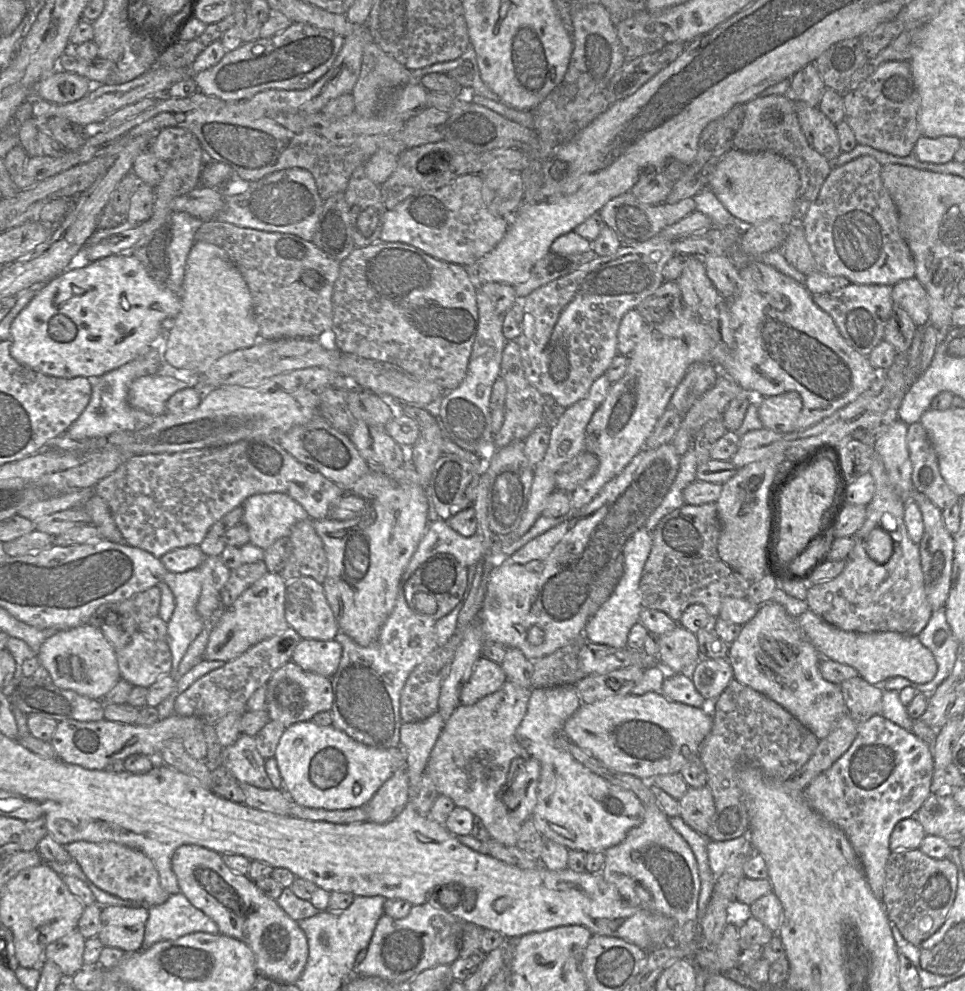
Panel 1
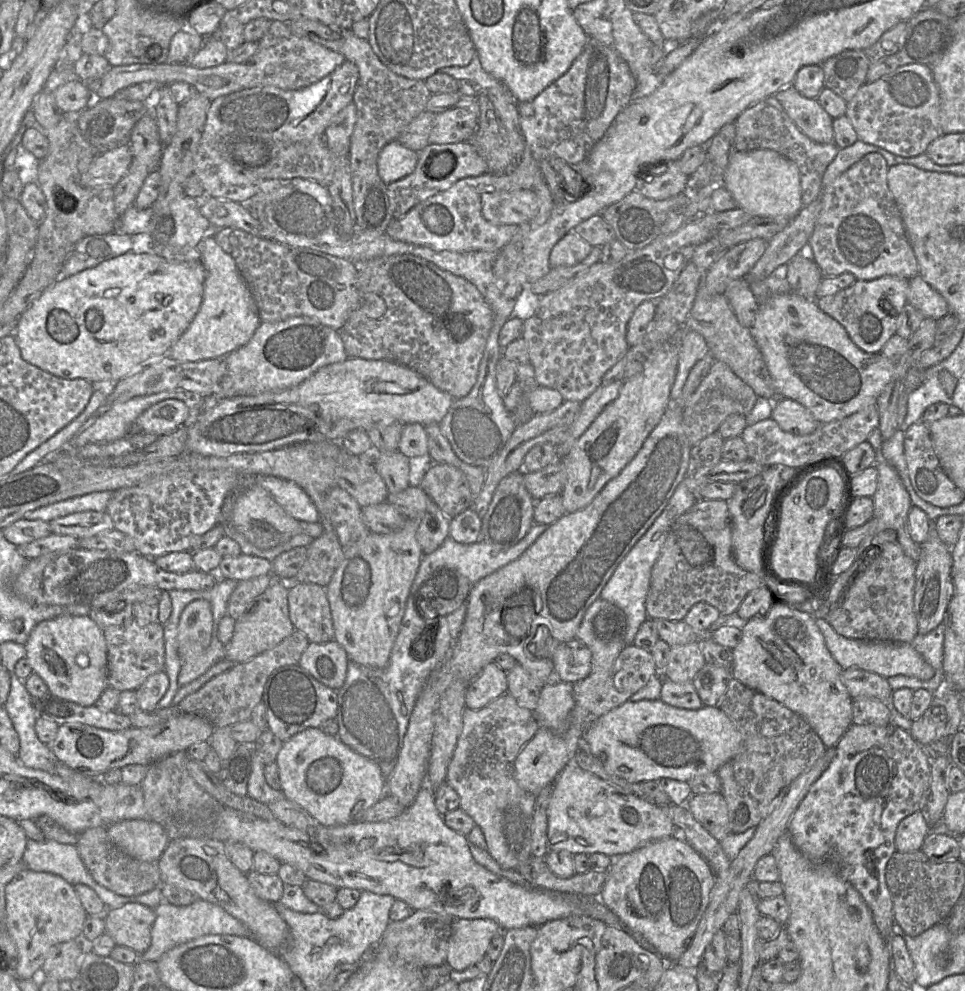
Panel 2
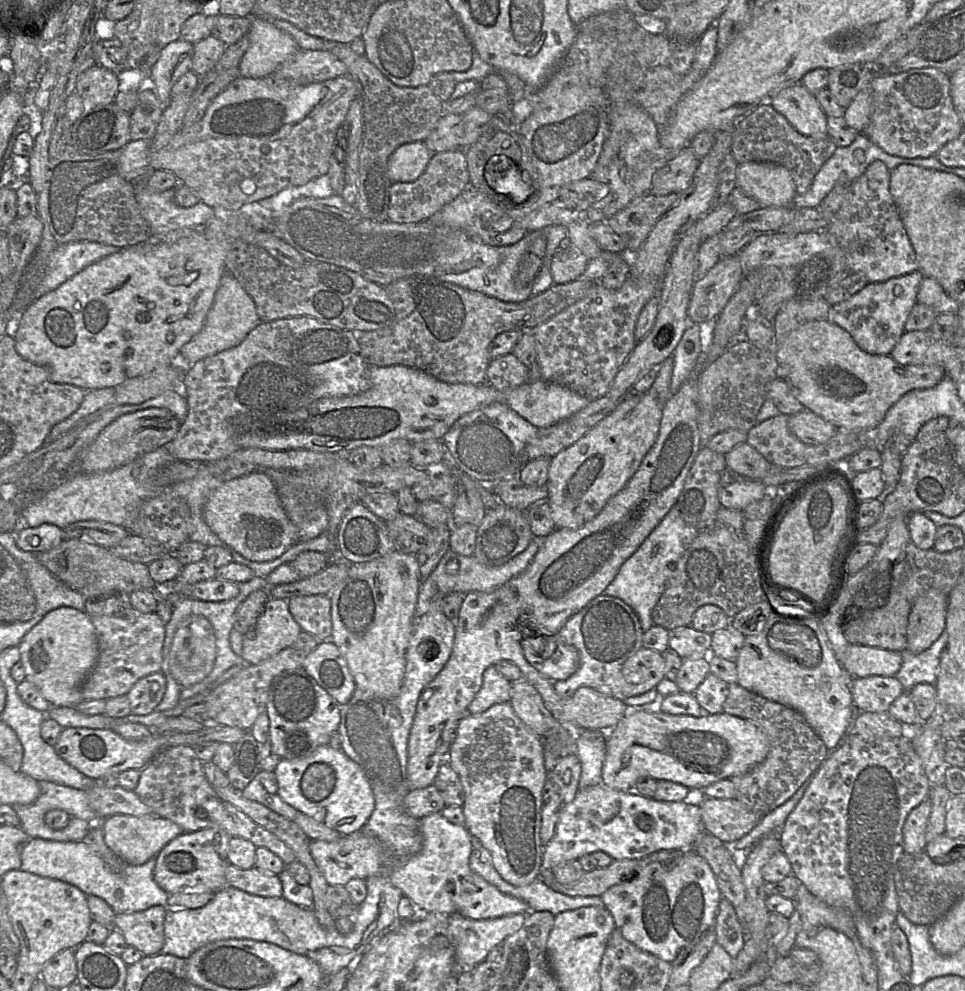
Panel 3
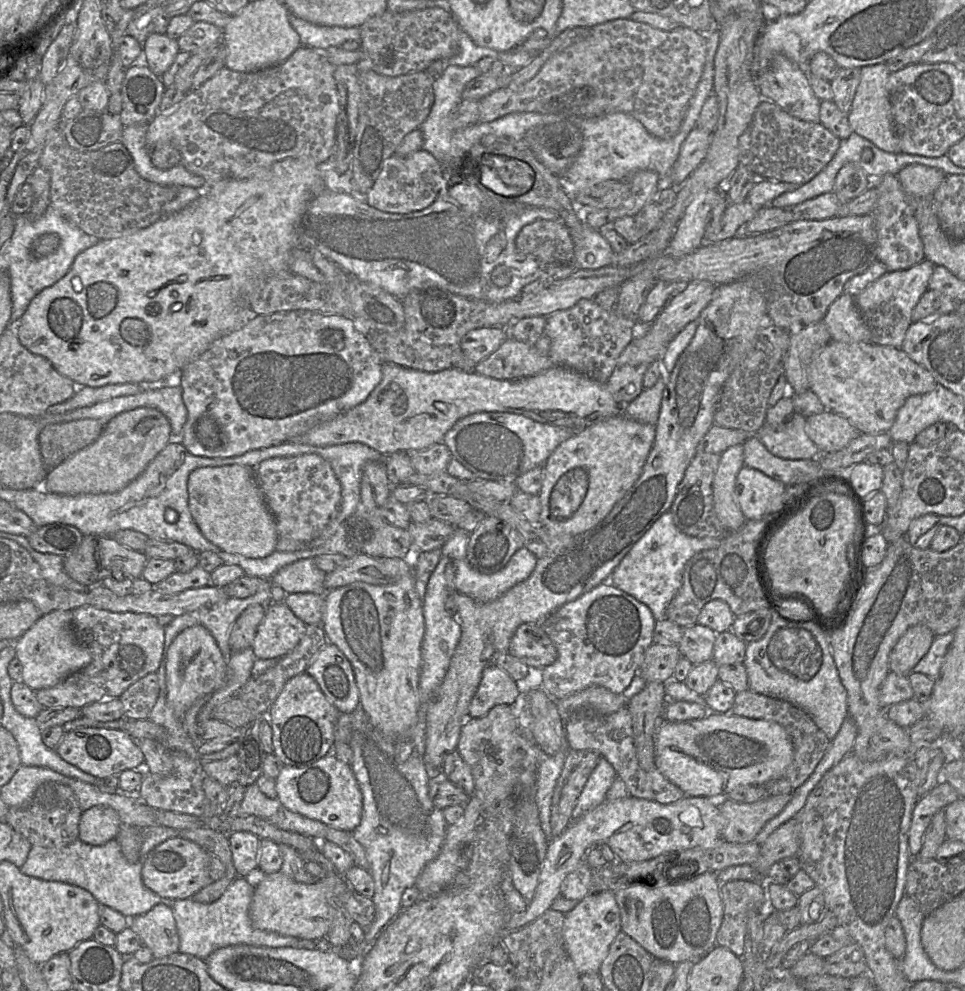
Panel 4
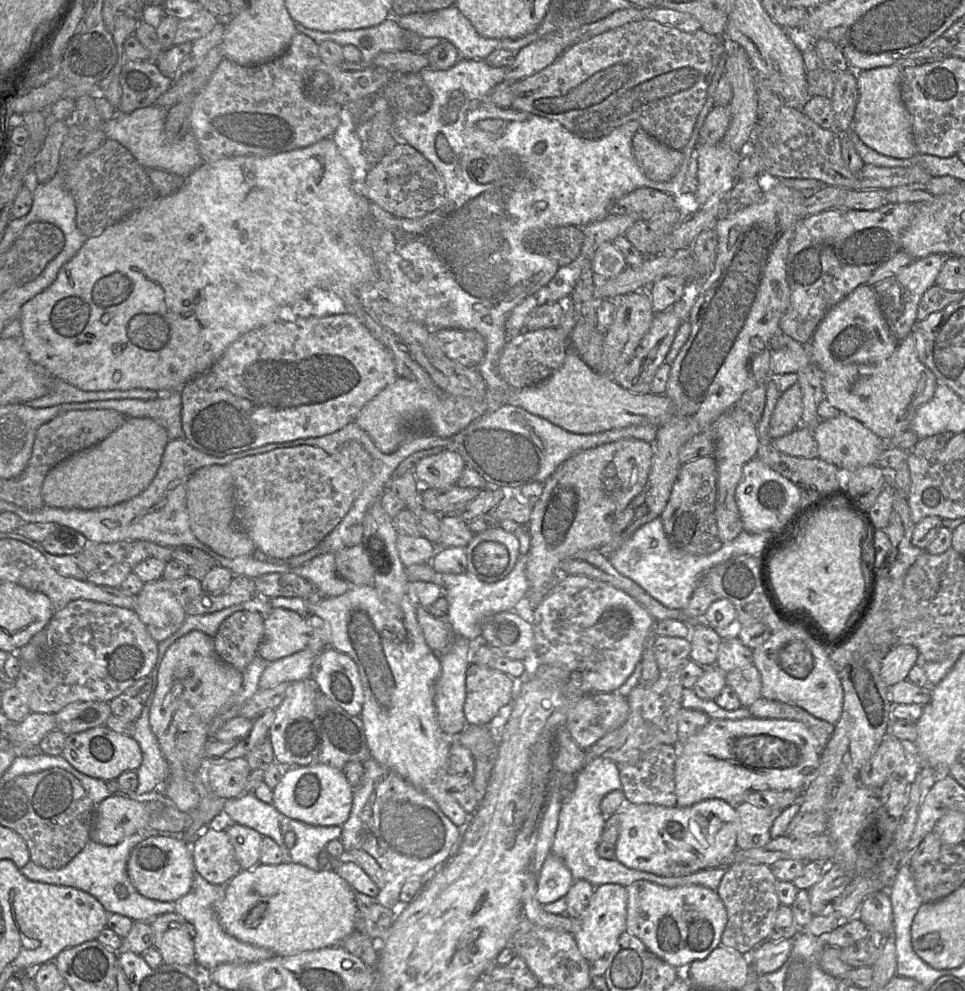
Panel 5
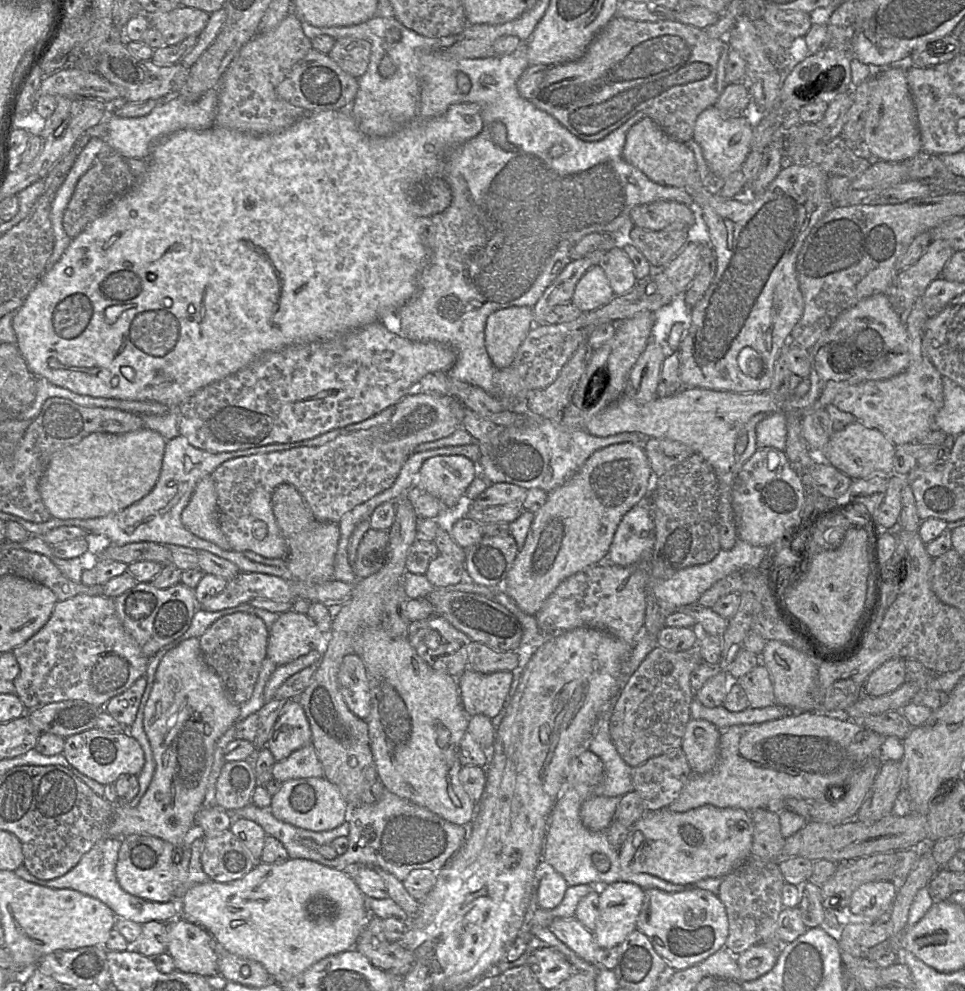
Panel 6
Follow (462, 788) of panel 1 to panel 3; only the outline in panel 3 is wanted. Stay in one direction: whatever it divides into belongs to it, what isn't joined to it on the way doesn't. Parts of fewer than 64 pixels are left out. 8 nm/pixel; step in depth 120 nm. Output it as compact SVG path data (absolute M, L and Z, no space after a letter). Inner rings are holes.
M510 702L499 703L478 715L465 714L448 752L448 762L458 774L465 792L462 806L465 827L492 857L501 877L513 886L526 886L540 876L543 847L540 838L542 791L548 772L544 766L543 738L515 713Z

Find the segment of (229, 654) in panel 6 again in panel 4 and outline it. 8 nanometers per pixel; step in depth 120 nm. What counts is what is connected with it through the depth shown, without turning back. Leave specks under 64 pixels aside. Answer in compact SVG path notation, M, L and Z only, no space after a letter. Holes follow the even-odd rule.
M261 604L250 605L235 620L229 635L232 652L251 648L257 628L265 616L266 607Z

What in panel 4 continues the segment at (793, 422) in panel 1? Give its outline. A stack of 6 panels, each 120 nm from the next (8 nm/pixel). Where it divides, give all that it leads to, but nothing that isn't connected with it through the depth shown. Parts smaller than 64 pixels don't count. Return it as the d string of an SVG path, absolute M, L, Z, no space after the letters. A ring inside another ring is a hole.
M831 411L807 417L805 431L821 454L841 450L860 435L846 418Z

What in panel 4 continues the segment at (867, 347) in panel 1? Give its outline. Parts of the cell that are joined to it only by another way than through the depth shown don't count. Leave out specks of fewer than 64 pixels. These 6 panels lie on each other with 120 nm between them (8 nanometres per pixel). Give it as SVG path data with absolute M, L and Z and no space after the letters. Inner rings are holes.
M927 259L906 269L887 272L855 297L862 317L871 332L871 343L901 348L911 322L912 310L927 291L935 265Z

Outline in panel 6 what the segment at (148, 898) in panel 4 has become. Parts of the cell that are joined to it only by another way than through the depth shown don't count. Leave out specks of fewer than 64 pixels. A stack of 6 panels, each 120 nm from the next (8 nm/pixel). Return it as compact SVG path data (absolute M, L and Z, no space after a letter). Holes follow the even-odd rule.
M106 836L97 842L80 861L65 875L53 880L41 880L33 876L25 866L20 866L15 873L25 881L50 888L68 888L82 892L94 897L109 906L118 918L131 920L139 924L151 921L169 922L179 917L179 909L175 900L160 903L142 899L123 890L120 886L117 875L116 865L122 839Z

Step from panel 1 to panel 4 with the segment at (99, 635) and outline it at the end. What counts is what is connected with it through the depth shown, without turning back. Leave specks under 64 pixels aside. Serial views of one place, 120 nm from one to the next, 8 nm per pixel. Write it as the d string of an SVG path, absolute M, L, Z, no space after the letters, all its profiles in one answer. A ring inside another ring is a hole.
M55 610L42 615L19 639L14 642L16 657L22 665L22 682L33 691L53 687L91 662L90 652L81 645L72 628L72 611Z

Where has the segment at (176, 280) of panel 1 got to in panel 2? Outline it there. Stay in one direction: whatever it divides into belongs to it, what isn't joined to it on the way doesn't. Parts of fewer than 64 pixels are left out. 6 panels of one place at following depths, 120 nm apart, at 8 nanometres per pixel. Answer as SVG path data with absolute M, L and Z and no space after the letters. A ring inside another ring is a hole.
M181 194L171 202L170 212L174 221L174 233L168 243L168 248L162 251L163 258L170 261L198 260L196 246L203 237L208 237L206 231L210 225L199 210L199 202L202 198L191 198Z

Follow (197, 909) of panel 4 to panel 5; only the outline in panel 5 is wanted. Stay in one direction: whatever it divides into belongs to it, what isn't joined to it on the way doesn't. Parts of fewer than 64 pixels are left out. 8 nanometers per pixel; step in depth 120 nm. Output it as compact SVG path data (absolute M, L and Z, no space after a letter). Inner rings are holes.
M196 871L190 892L175 901L175 913L181 915L195 928L196 963L212 971L221 964L254 963L272 958L275 954L271 950L242 942L224 930L218 919L217 909L225 897L225 891L226 885L212 884Z

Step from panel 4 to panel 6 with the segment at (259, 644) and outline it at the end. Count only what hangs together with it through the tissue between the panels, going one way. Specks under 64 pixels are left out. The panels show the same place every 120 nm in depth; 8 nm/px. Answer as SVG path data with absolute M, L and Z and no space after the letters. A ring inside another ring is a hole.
M289 610L279 614L270 628L266 654L277 666L287 664L311 650L321 649L325 638L306 614Z

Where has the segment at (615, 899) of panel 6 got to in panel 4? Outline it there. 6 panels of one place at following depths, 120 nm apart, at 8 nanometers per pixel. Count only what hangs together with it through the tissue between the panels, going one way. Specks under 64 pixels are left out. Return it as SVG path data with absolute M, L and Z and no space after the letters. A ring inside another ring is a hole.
M610 890L589 893L571 911L564 914L562 929L564 945L581 975L599 972L610 945L620 931L620 910L615 900L614 892Z

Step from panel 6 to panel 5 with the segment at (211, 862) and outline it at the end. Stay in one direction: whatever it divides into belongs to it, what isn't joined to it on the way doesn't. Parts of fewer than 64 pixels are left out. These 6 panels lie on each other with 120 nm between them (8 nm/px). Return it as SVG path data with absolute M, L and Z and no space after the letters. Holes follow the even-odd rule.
M204 829L191 848L197 873L212 884L226 885L242 871L232 840L224 830Z

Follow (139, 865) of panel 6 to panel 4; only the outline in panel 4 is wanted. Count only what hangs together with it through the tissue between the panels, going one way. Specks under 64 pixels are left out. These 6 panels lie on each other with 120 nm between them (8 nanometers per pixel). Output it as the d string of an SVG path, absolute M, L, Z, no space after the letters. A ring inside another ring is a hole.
M180 837L167 839L149 852L142 867L146 887L163 898L173 900L192 898L210 884L211 854L200 845Z

